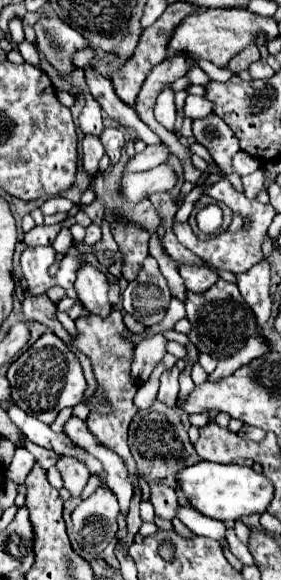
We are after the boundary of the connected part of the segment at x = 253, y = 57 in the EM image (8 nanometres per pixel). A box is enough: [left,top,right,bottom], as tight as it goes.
[227,45,261,73]

